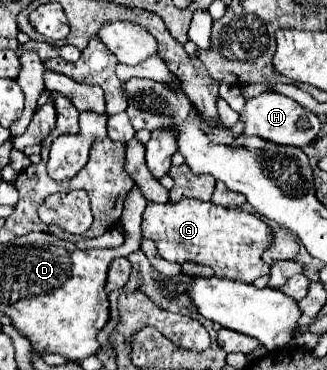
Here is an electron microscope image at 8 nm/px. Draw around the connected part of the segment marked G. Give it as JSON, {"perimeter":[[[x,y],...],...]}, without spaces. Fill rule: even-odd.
{"perimeter":[[[196,199],[148,203],[142,217],[142,235],[154,241],[160,257],[166,261],[194,261],[210,265],[218,277],[252,283],[254,279],[270,273],[270,267],[262,261],[262,253],[274,243],[274,229],[258,215],[242,209],[226,209]]]}

